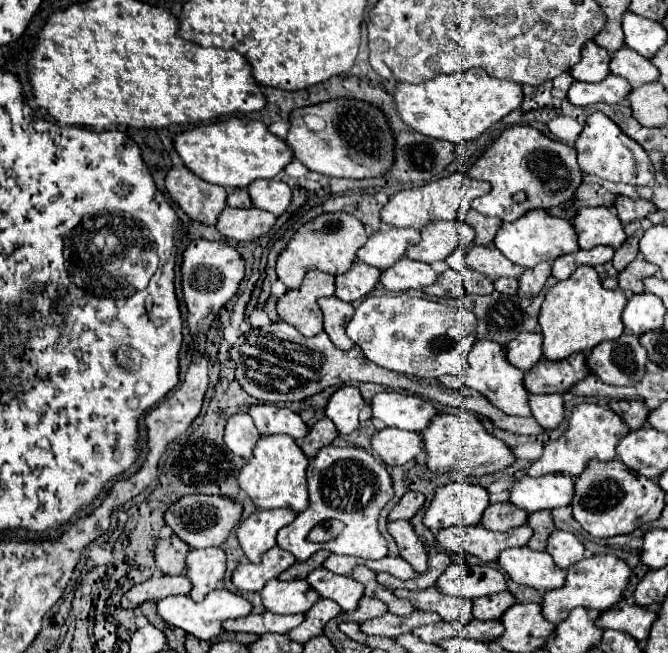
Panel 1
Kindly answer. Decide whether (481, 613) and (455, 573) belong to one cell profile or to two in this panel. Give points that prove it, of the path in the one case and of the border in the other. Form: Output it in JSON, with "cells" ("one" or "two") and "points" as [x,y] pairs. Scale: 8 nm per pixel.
{"cells":"two","points":[[473,600],[484,596],[499,594],[500,592],[505,592],[506,590],[508,590]]}

